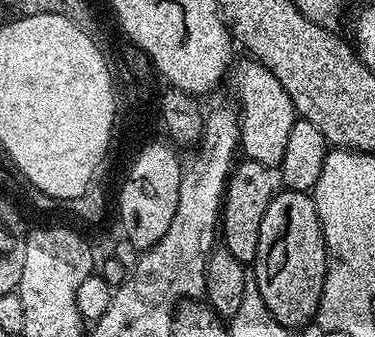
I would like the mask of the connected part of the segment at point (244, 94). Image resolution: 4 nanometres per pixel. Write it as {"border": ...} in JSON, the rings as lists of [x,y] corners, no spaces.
{"border":[[[248,58],[248,61],[237,70],[236,92],[240,95],[239,147],[243,155],[254,162],[262,162],[267,168],[275,169],[282,162],[282,156],[286,154],[290,126],[294,126],[298,119],[290,94],[282,86],[282,82],[278,82],[276,75],[255,58]]]}

